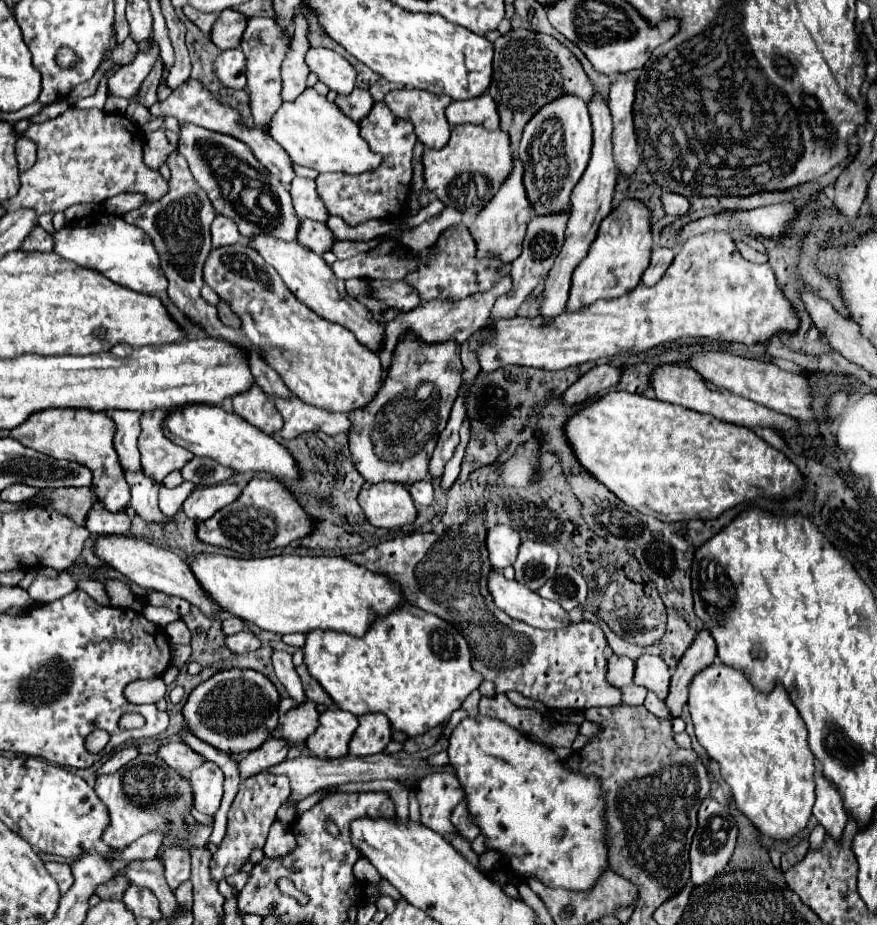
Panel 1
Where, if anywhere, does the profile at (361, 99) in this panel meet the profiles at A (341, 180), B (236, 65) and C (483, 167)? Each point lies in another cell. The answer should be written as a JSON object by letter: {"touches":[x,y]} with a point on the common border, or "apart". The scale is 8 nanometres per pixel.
{"A":{"touches":[367,114]},"B":"apart","C":"apart"}

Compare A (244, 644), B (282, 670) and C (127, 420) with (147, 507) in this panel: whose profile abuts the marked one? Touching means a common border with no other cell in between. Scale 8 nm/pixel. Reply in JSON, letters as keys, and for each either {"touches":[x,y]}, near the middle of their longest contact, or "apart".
{"A":"apart","B":"apart","C":{"touches":[132,471]}}

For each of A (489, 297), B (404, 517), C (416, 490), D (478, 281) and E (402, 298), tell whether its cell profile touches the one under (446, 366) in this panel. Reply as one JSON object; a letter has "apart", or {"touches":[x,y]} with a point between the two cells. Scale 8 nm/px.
{"A":{"touches":[421,339]},"B":{"touches":[392,482]},"C":{"touches":[418,480]},"D":"apart","E":"apart"}

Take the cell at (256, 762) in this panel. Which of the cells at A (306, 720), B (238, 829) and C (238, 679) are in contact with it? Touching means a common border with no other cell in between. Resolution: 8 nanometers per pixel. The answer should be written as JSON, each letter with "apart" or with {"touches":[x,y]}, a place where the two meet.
{"A":{"touches":[283,739]},"B":{"touches":[255,774]},"C":{"touches":[259,746]}}

